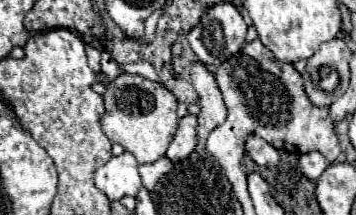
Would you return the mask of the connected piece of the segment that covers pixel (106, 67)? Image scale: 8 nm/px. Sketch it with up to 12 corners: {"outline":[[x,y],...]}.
{"outline":[[101,53],[101,69],[109,81],[121,73],[115,59]]}

